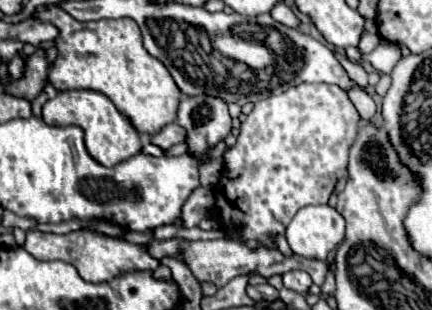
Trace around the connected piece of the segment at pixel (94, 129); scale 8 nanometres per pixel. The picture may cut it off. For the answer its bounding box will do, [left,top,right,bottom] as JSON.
[43,91,141,167]

